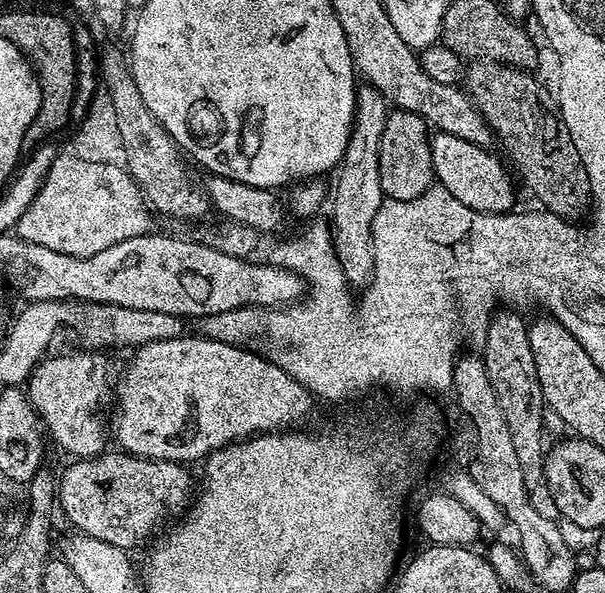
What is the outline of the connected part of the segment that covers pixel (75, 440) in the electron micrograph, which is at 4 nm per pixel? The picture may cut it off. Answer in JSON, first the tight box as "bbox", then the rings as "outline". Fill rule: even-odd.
{"bbox":[27,351,111,459],"outline":[[[101,351],[57,353],[38,361],[27,382],[27,396],[48,436],[73,459],[106,452],[107,414],[111,409],[111,377]]]}

